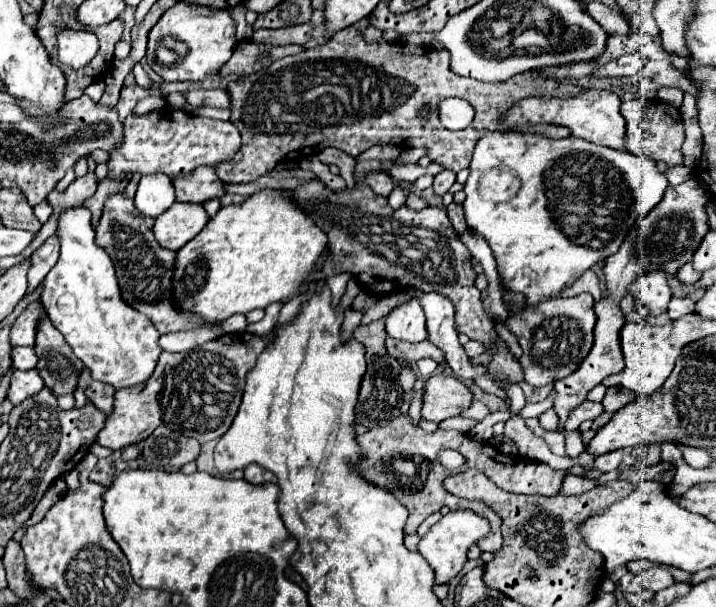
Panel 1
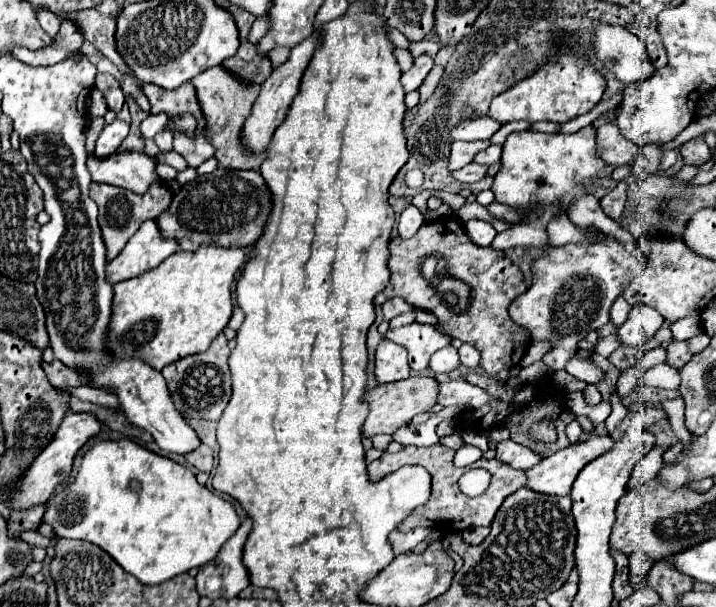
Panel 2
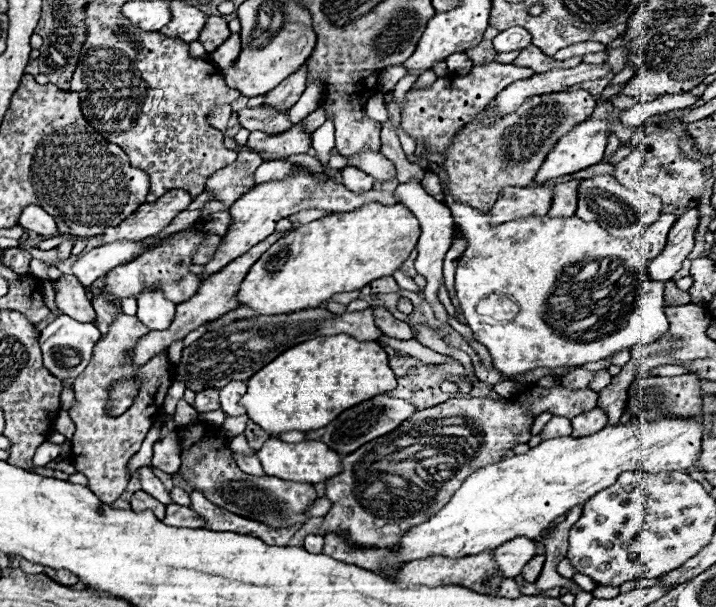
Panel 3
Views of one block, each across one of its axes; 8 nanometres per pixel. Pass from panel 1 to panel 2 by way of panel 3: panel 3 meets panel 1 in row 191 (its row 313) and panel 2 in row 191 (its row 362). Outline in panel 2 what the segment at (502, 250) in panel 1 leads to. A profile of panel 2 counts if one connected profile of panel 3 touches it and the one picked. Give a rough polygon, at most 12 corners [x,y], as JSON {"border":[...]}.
{"border":[[594,126],[512,132],[496,202],[542,206],[494,250],[544,246],[546,224],[606,166]]}

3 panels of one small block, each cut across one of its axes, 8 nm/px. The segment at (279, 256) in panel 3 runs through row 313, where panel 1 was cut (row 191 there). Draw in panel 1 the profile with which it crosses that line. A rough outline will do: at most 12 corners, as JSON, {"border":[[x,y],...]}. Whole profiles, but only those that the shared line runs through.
{"border":[[280,188],[222,206],[176,254],[210,322],[298,294],[324,230]]}

